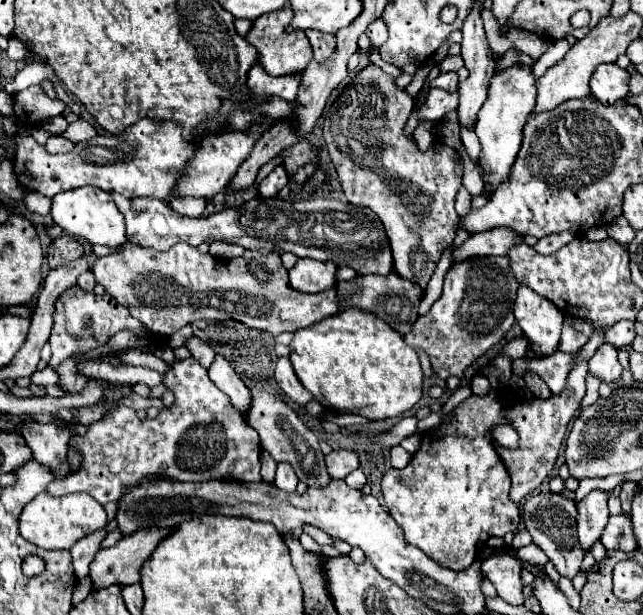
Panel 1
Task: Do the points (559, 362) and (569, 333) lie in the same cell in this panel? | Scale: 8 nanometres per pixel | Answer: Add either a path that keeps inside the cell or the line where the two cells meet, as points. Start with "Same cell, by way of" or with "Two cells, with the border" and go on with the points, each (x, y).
Two cells, with the border (559, 351), (578, 355), (578, 351), (588, 343), (589, 338)

